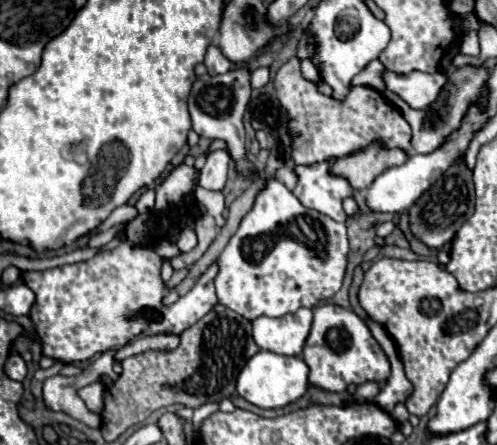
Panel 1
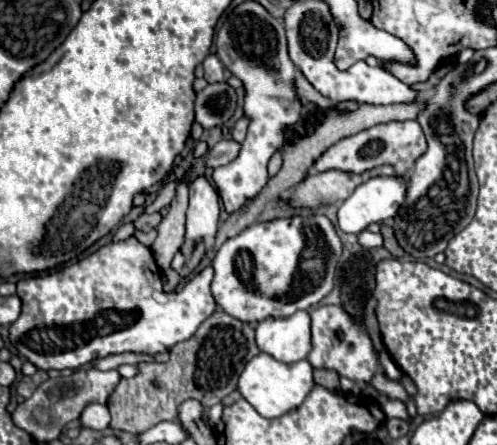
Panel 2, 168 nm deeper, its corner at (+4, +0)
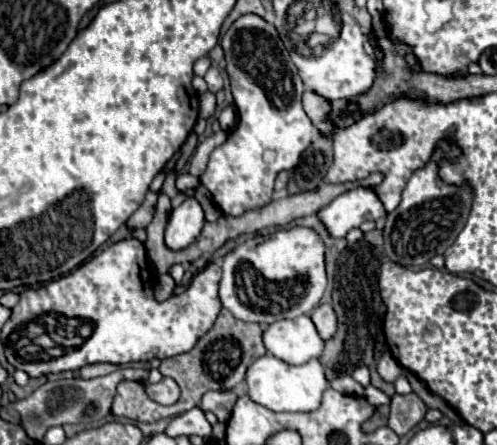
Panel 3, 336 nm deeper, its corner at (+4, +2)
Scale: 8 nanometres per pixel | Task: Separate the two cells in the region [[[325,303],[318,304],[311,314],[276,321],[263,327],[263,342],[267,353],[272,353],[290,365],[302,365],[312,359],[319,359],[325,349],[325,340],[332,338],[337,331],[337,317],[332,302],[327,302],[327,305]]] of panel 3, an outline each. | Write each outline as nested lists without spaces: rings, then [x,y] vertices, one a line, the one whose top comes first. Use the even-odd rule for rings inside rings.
[[[327,302],[327,305],[325,303],[318,304],[309,314],[323,340],[332,338],[337,331],[337,317],[332,308],[332,302]]]
[[[309,314],[263,327],[263,342],[267,353],[290,365],[319,359],[325,349],[325,340],[318,334]]]

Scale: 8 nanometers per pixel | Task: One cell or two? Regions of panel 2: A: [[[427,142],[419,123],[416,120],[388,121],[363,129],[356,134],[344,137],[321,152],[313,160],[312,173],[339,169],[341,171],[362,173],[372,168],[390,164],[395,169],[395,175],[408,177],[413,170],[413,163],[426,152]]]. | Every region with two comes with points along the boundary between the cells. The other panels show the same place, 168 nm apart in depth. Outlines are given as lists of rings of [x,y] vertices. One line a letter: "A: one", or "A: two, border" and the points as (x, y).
A: one

